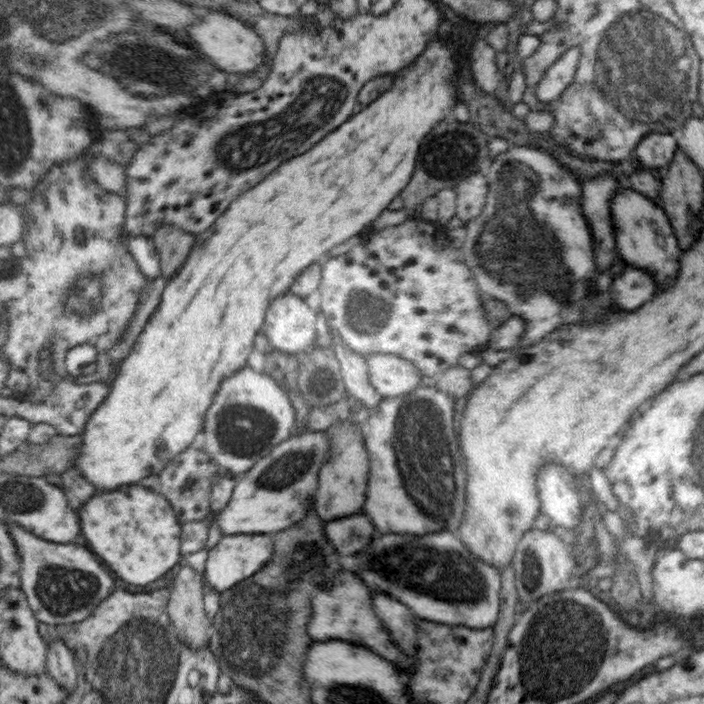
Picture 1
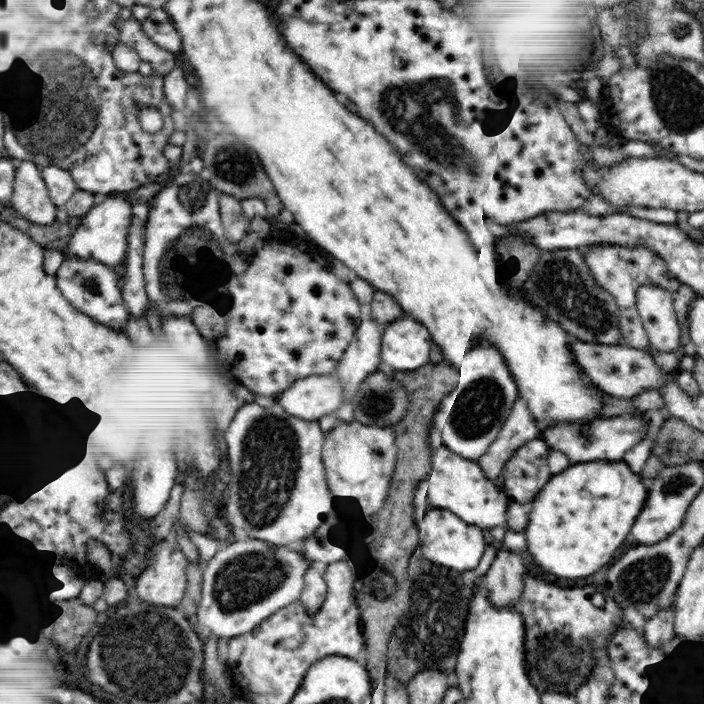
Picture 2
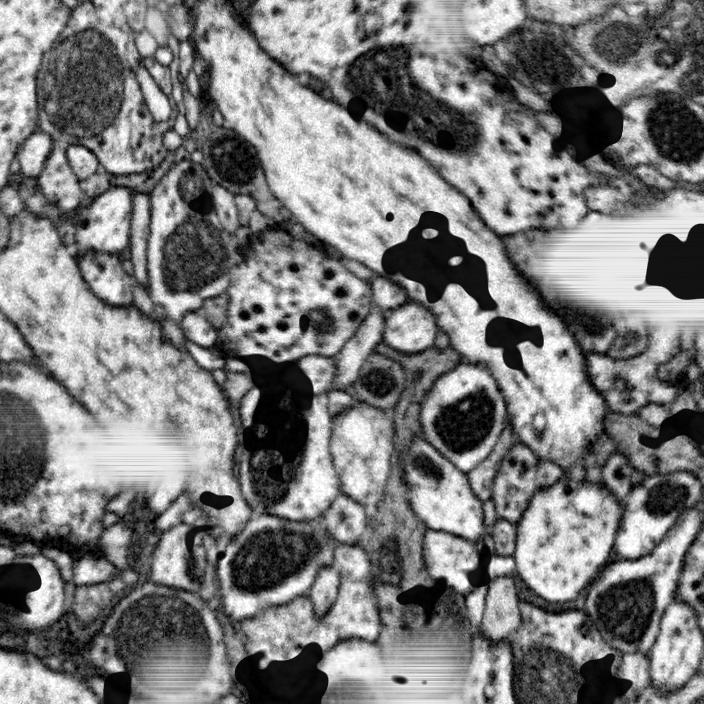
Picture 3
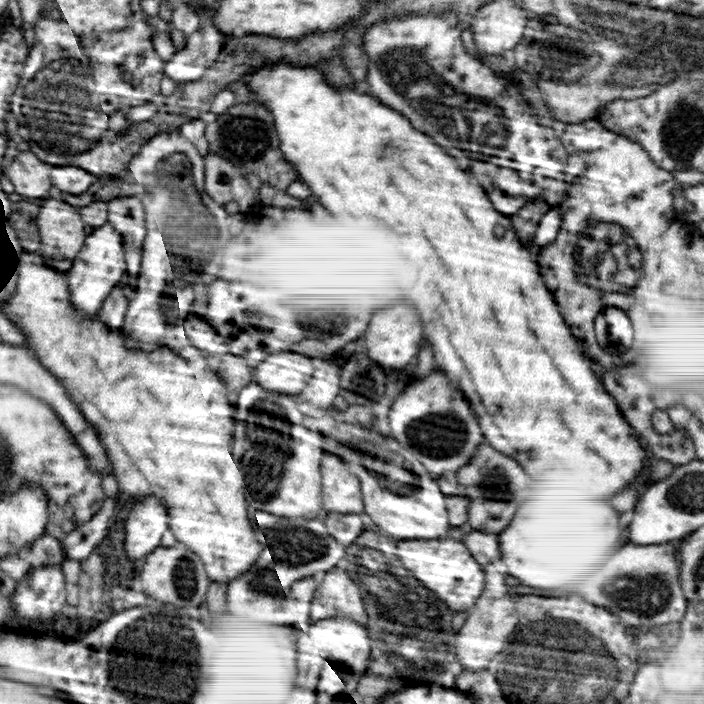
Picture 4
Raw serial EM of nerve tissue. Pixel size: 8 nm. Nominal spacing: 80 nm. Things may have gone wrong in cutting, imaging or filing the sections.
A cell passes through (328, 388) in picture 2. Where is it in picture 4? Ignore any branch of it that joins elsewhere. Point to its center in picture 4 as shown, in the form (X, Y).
(285, 373)

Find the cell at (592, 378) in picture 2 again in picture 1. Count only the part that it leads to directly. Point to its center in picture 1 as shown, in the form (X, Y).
(70, 404)

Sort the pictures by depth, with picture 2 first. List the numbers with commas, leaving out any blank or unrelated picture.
2, 3, 1, 4

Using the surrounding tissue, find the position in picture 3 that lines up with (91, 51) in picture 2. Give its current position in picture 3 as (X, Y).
(117, 36)

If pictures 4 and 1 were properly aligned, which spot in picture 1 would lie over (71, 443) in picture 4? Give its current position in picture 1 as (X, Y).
(646, 424)

